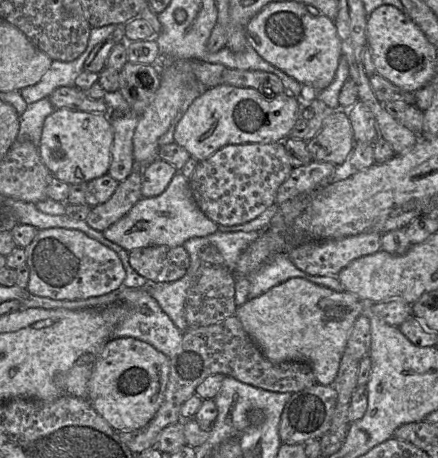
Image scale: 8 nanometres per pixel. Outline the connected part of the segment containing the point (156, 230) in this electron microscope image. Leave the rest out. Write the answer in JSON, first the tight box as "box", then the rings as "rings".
{"box":[103,171,218,252],"rings":[[[179,171],[162,194],[142,197],[125,216],[103,231],[103,234],[106,239],[130,252],[155,245],[182,246],[191,238],[206,237],[217,231],[218,224],[209,219],[198,207],[189,180]]]}

